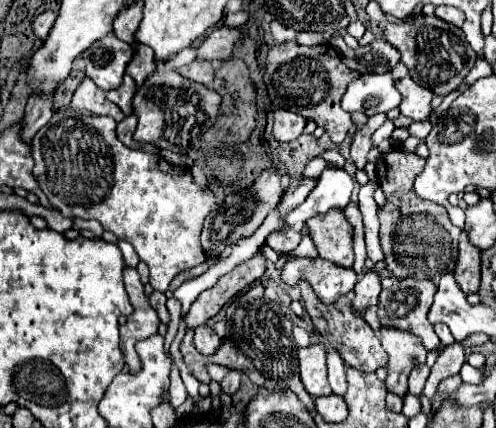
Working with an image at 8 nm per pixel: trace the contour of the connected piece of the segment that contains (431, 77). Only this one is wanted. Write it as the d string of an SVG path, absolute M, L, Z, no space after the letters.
M408 16L400 24L388 24L384 30L384 38L398 48L402 54L402 62L408 66L412 80L420 84L428 84L432 92L438 96L446 96L456 90L464 76L476 64L476 52L470 48L468 40L464 40L464 32L438 16Z

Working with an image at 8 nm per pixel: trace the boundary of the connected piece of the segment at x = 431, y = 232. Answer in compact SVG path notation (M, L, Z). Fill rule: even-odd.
M400 146L388 154L382 154L376 162L378 184L386 196L386 204L378 208L380 244L386 270L394 278L446 274L454 270L458 260L458 238L462 230L450 222L444 206L420 200L412 188L414 178L422 172L424 164L426 160L422 156L406 152Z

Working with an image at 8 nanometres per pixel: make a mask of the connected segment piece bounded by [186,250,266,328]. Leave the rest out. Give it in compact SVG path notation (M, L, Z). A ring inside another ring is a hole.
M258 250L250 260L238 264L232 272L224 274L210 290L204 290L194 300L194 304L186 316L186 324L192 328L206 324L210 318L214 318L220 312L220 308L234 294L238 294L240 290L254 284L258 278L262 278L264 272L266 272L266 256Z

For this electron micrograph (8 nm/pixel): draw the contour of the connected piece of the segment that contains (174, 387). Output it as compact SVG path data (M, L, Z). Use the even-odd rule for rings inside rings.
M174 364L172 372L170 372L170 404L174 408L178 408L180 404L184 404L184 394L186 394L186 388L184 388L182 378L180 378L178 366Z

